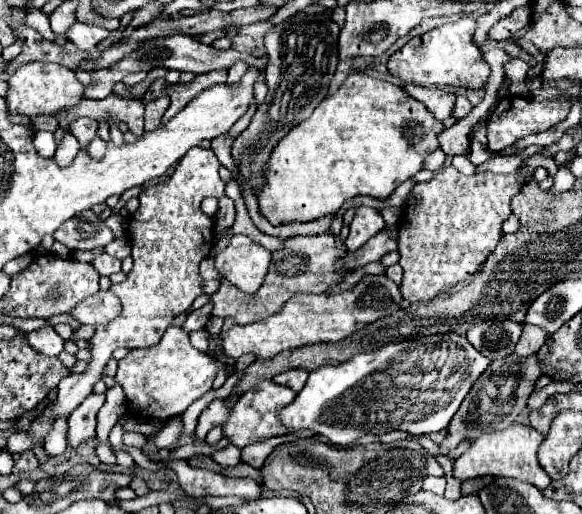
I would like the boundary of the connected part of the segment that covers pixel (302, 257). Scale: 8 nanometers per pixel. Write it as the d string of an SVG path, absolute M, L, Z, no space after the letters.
M316 234L316 236L290 236L284 242L282 250L272 252L272 262L268 268L268 274L264 278L262 290L256 294L242 294L234 286L220 284L218 292L210 296L212 302L212 316L220 318L232 318L236 324L244 326L250 322L258 322L260 318L272 316L282 310L282 306L292 298L292 294L320 294L328 288L336 286L340 278L346 276L346 272L334 272L334 262L344 256L346 246L340 238L332 234Z

